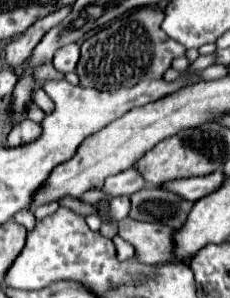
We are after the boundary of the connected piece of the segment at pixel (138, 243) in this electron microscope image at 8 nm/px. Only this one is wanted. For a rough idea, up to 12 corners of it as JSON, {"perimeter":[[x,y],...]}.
{"perimeter":[[124,219],[118,233],[142,263],[190,259],[174,255],[176,229]]}

